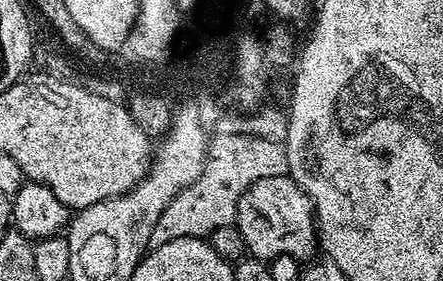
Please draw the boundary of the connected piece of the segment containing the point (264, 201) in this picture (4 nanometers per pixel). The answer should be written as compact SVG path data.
M288 175L253 183L238 200L234 223L240 228L247 254L253 255L253 260L271 261L285 255L303 261L318 251L318 224L312 202L295 178Z

